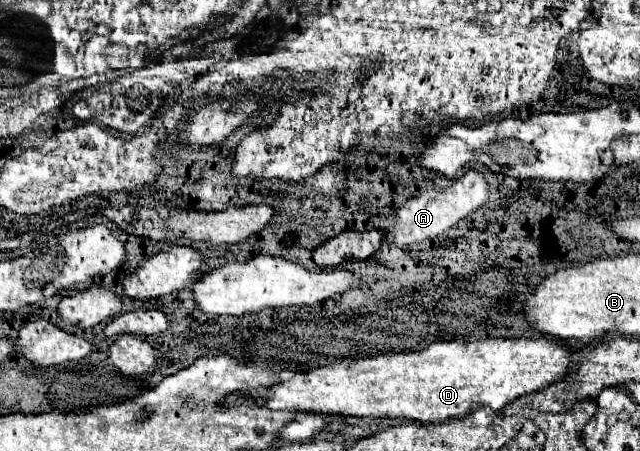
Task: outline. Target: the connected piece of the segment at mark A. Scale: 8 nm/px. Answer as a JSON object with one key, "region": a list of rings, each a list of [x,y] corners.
{"region":[[[469,169],[451,187],[445,187],[441,191],[425,191],[421,195],[409,199],[395,213],[395,237],[393,237],[393,243],[399,245],[399,247],[405,247],[405,245],[411,245],[411,243],[421,243],[425,239],[439,237],[443,231],[447,231],[449,227],[457,225],[461,219],[469,217],[479,207],[483,207],[485,201],[489,199],[489,193],[491,193],[491,189],[489,189],[489,183],[485,181],[485,177],[479,171]]]}

